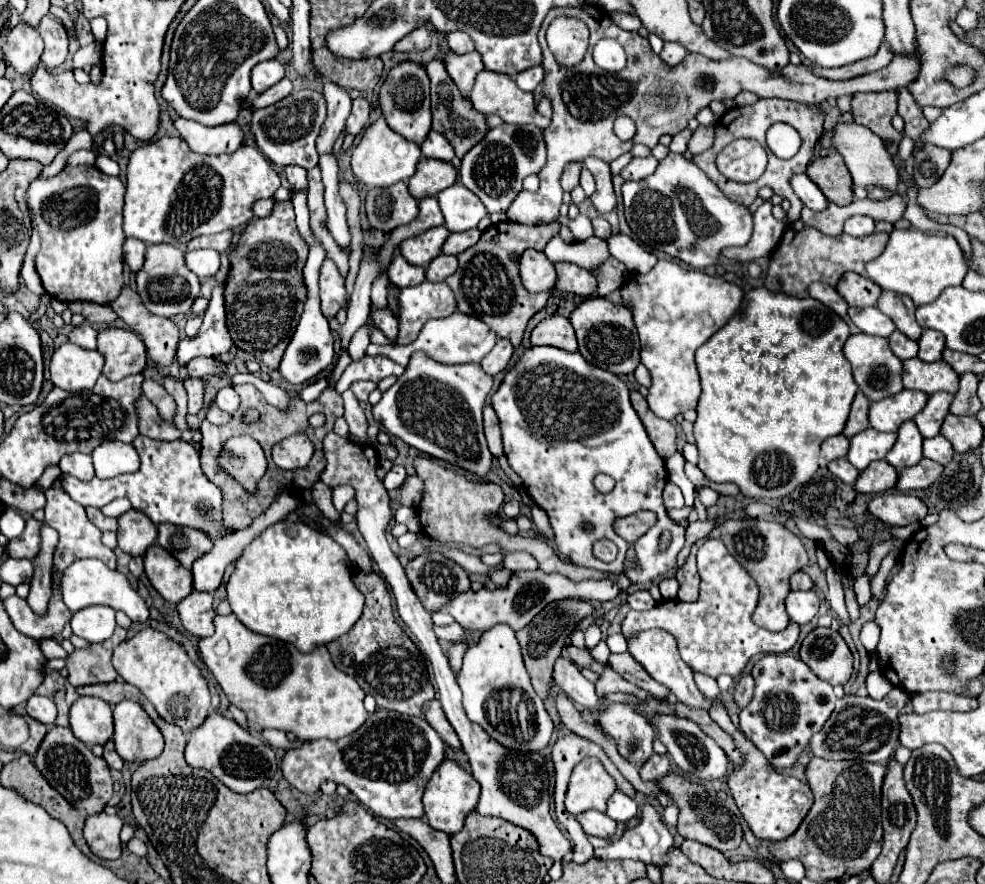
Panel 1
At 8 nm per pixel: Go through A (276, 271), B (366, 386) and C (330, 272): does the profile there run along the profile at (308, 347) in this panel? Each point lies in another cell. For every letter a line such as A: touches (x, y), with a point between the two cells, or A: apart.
A: touches (302, 278)
B: apart
C: touches (319, 292)

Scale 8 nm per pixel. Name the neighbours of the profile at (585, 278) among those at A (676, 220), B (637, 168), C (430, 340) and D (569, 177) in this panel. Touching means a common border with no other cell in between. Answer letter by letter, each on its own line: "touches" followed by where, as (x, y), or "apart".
A: apart
B: apart
C: apart
D: apart

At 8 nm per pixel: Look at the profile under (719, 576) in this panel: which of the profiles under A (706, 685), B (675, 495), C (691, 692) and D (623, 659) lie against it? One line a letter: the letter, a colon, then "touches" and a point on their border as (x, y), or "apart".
A: touches (705, 674)
B: apart
C: touches (675, 640)
D: apart

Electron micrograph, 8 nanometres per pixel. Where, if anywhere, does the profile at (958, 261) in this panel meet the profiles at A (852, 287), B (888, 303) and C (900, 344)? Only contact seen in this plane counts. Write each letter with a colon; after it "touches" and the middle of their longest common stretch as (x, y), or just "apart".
A: touches (874, 282)
B: touches (903, 294)
C: apart

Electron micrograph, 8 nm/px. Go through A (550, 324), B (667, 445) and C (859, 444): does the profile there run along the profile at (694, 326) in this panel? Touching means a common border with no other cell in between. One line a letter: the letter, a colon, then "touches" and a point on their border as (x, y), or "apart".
A: apart
B: touches (655, 413)
C: apart

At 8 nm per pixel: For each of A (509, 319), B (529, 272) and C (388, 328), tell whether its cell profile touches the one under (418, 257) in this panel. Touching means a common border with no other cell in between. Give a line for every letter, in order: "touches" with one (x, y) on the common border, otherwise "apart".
A: apart
B: apart
C: apart

